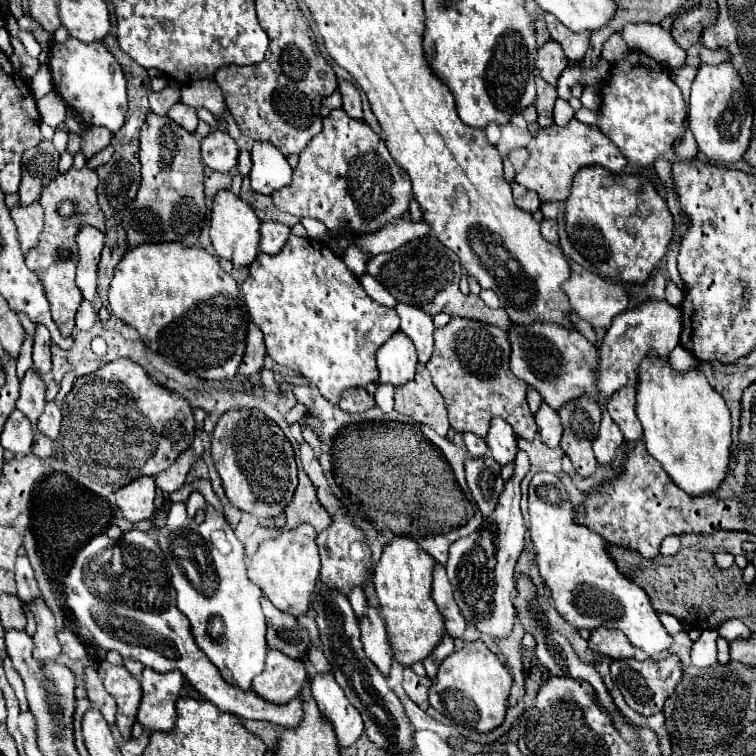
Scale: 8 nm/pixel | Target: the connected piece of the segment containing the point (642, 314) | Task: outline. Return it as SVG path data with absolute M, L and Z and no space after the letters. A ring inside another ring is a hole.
M648 299L637 309L629 309L625 313L615 315L611 327L607 329L605 341L599 349L599 391L601 397L607 399L609 393L625 385L637 385L639 381L639 365L653 351L661 359L667 359L669 353L679 345L681 333L681 311L666 300Z

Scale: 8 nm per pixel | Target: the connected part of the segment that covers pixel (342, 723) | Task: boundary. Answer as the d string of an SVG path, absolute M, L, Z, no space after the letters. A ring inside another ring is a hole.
M331 673L313 675L311 693L323 719L333 725L339 747L351 747L363 733L363 721L357 709L343 695L343 689L335 683L335 677Z

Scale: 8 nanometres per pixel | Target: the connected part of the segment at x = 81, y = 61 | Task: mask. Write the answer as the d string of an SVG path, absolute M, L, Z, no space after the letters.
M69 37L65 43L51 45L49 67L53 73L53 85L65 103L75 109L87 125L103 125L111 133L117 133L125 123L127 113L127 93L125 93L125 75L121 65L103 43L85 45L75 37Z

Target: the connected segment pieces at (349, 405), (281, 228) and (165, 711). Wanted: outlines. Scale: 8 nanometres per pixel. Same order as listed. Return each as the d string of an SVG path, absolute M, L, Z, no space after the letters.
M355 387L355 389L349 389L347 393L343 393L339 407L343 411L349 411L349 413L361 413L361 411L367 411L367 409L375 407L375 401L365 389Z
M277 221L261 223L261 251L267 255L277 255L283 243L289 239L291 229Z
M143 669L143 699L137 711L137 721L149 731L171 731L177 719L175 701L183 685L183 675L179 671L155 673L153 669Z

